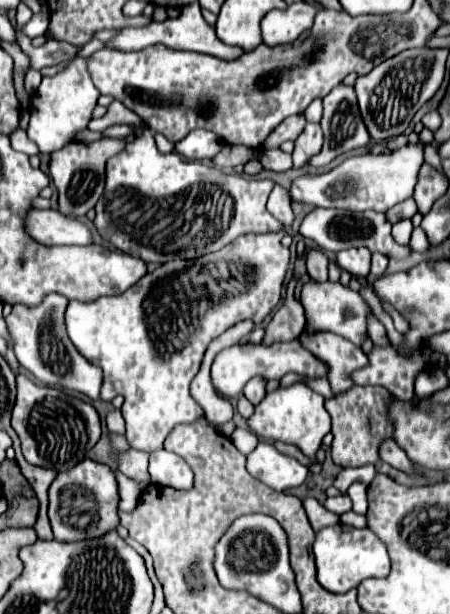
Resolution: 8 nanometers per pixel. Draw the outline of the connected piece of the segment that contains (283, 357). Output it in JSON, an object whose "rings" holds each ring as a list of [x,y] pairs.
{"rings":[[[298,339],[290,343],[274,343],[272,347],[246,343],[246,345],[232,345],[216,355],[212,365],[212,383],[220,395],[238,397],[246,381],[250,381],[254,375],[264,375],[266,379],[282,379],[290,372],[306,377],[326,377],[328,367],[324,367],[320,359],[316,359],[308,349],[304,349],[304,345]]]}

